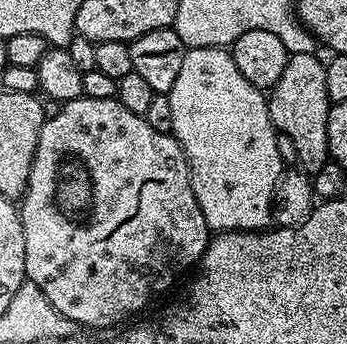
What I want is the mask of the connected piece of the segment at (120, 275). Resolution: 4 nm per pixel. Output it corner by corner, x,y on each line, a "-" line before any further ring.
80,97
71,102
63,102
57,107
55,114
51,113
46,121
42,123
40,128
40,136
36,144
36,152
32,160
32,172
30,179
26,185
26,192
20,199
20,213
22,215
22,227
24,228
24,240
26,241
26,277
32,284
36,284
36,288
40,288
40,292
44,292
44,296
48,296
48,300
52,304
52,308
56,308
56,312
60,312
64,316
68,316
68,320
78,323
79,327
86,326
118,326
121,322
129,323
133,314
138,314
153,298
158,298
186,269
197,267
202,261
202,253
206,250
206,245
210,243
212,231
204,220
204,212
200,212
200,204
196,204
196,196
192,192
192,180
190,179
190,169
188,168
188,160
184,156
182,146
174,139
173,133
165,134
164,132
156,132
156,128
152,128
152,124
148,124
148,120
136,112
128,112
128,108
124,108
124,104
118,102
117,97
108,100
96,100
95,98

